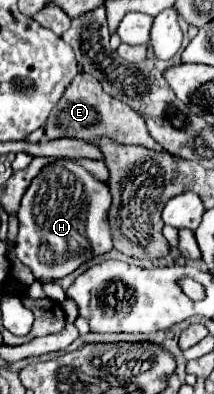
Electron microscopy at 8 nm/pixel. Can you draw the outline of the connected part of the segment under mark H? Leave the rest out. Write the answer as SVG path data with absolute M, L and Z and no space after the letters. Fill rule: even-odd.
M54 160L30 182L18 210L18 236L16 236L16 256L22 264L26 264L38 280L64 278L74 272L84 262L94 256L106 254L114 248L112 232L108 226L108 210L112 204L112 196L106 182L100 182L94 174L88 174L74 160Z

